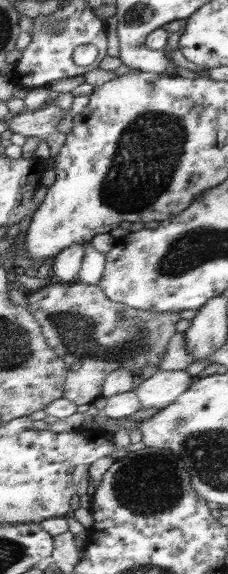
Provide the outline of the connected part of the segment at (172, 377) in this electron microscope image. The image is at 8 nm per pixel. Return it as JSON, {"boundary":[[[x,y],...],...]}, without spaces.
{"boundary":[[[187,369],[162,371],[158,370],[144,380],[134,391],[144,409],[166,409],[173,405],[188,388],[198,380]]]}

